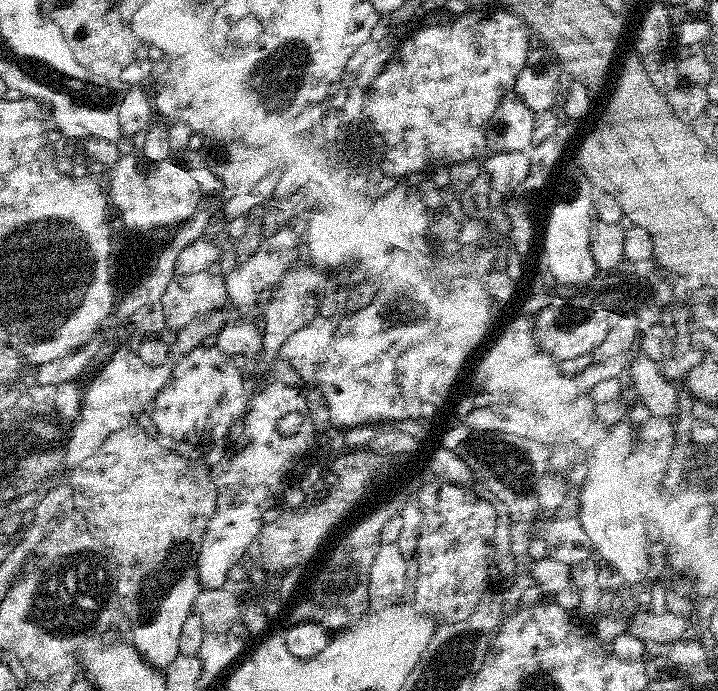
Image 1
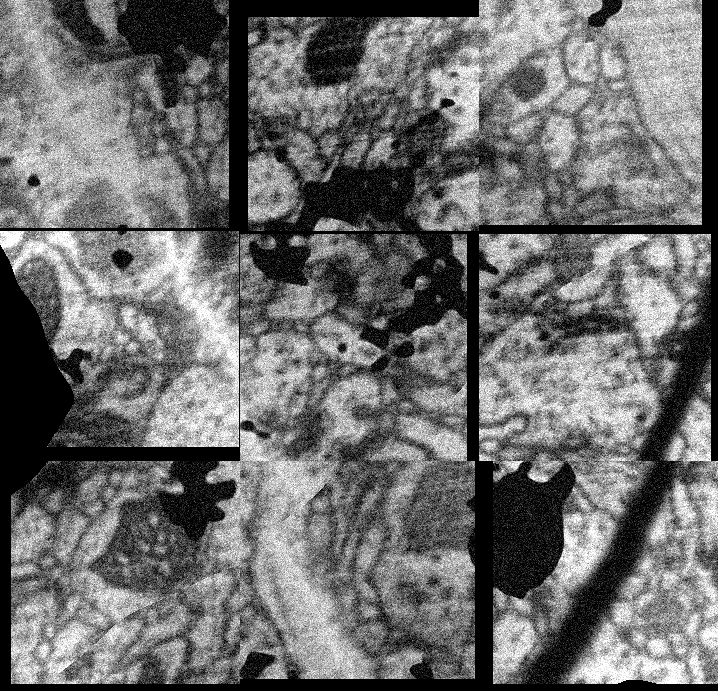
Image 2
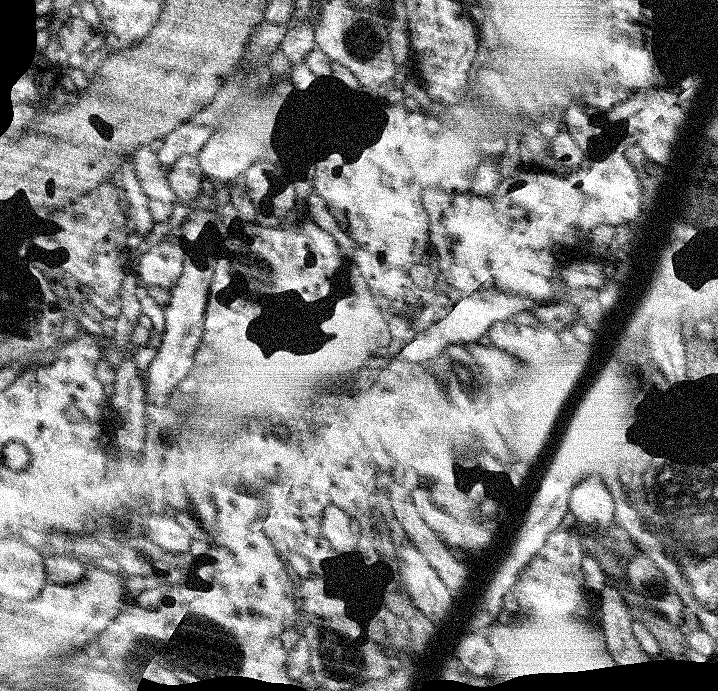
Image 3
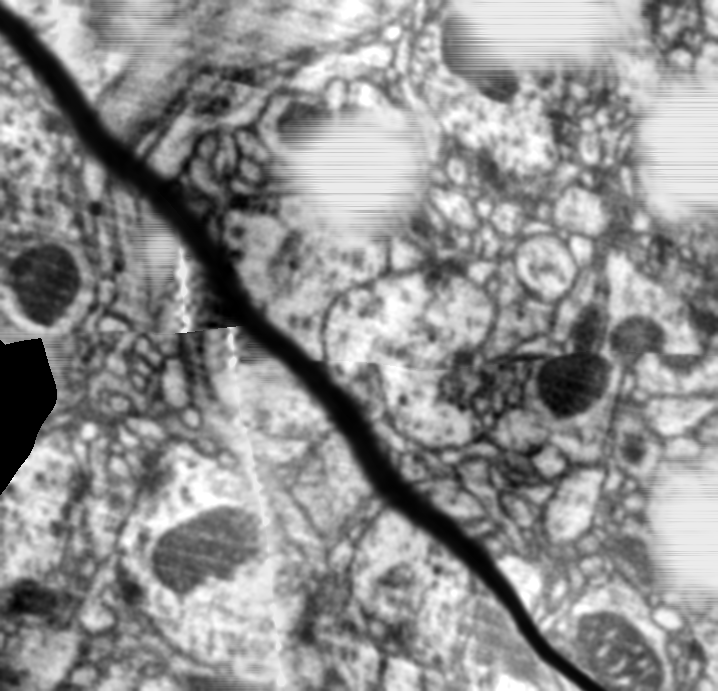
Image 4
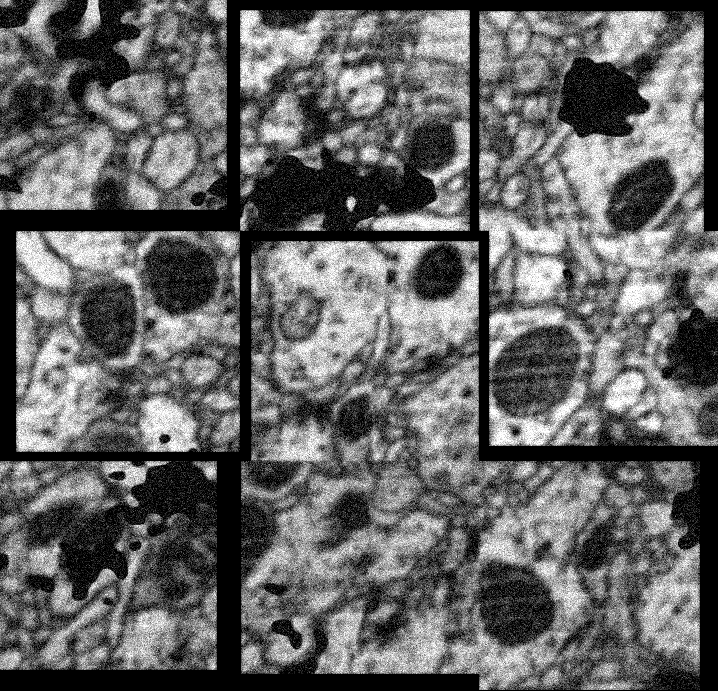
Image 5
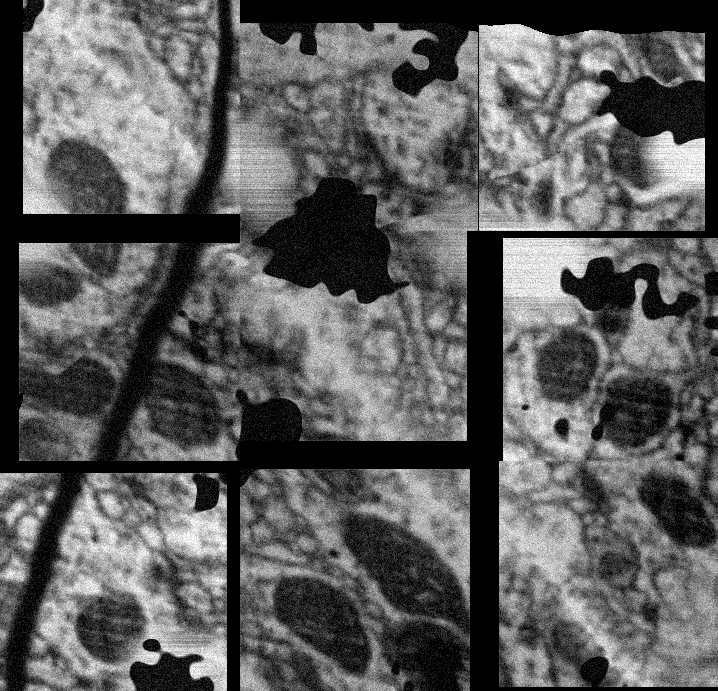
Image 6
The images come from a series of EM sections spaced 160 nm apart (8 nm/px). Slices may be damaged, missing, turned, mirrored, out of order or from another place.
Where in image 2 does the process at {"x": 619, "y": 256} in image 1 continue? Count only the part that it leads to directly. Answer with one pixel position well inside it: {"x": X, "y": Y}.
{"x": 656, "y": 254}

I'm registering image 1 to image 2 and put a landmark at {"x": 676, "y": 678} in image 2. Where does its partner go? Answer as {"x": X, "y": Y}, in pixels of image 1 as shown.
{"x": 637, "y": 681}

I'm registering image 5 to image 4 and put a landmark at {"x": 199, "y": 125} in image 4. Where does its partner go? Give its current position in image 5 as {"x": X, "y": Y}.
{"x": 527, "y": 162}

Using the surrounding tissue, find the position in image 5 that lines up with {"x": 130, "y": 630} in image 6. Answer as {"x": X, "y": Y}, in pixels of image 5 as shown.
{"x": 504, "y": 609}

